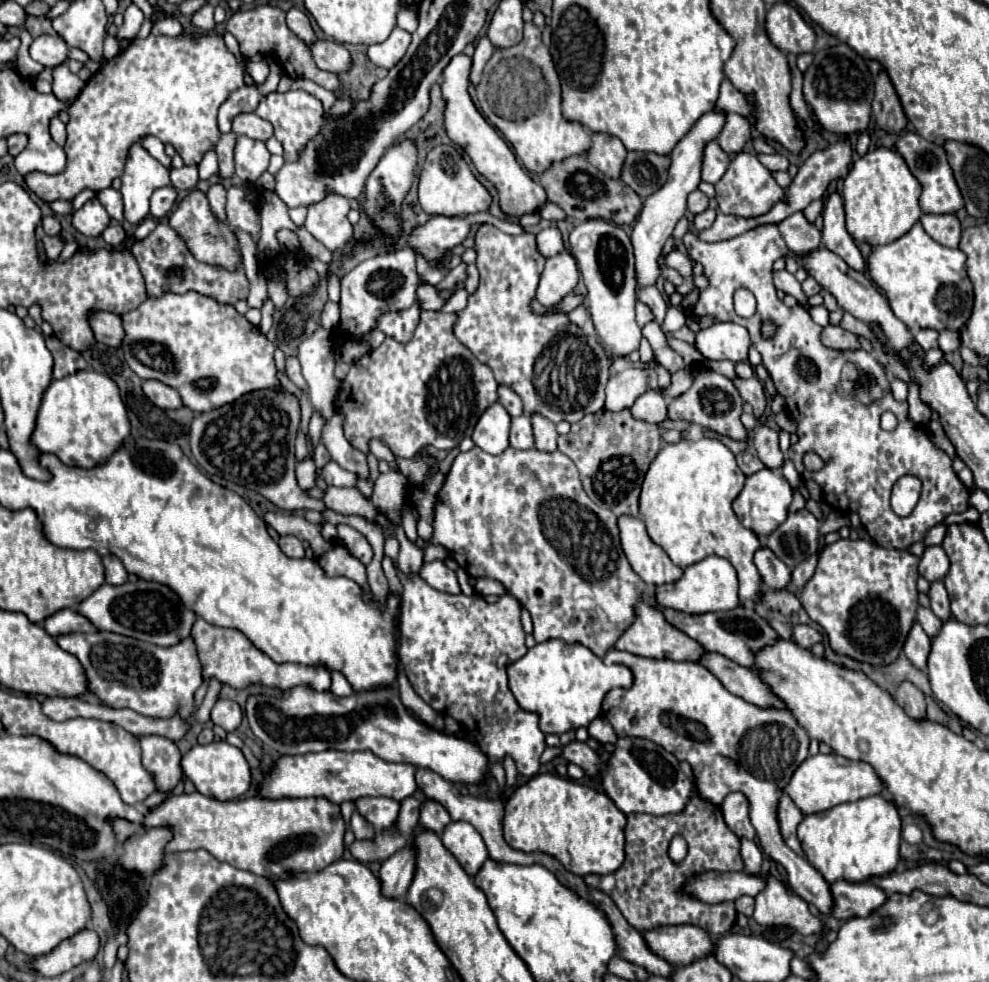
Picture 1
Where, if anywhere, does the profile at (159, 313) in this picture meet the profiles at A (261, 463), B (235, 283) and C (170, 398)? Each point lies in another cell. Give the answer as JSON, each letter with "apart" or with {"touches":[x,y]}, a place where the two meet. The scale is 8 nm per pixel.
{"A":{"touches":[237,399]},"B":{"touches":[192,291]},"C":{"touches":[169,386]}}

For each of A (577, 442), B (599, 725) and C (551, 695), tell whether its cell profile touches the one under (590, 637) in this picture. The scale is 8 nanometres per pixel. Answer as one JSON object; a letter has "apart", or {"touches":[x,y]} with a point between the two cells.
{"A":{"touches":[583,487]},"B":"apart","C":{"touches":[571,643]}}

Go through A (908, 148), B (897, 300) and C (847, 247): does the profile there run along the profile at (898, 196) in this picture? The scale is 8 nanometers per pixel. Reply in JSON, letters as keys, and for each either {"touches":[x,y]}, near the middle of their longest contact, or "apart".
{"A":{"touches":[913,176]},"B":{"touches":[896,238]},"C":{"touches":[845,221]}}

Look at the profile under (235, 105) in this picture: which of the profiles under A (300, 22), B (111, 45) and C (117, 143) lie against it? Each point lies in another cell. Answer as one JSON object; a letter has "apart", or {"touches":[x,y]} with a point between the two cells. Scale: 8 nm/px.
{"A":"apart","B":"apart","C":{"touches":[221,105]}}

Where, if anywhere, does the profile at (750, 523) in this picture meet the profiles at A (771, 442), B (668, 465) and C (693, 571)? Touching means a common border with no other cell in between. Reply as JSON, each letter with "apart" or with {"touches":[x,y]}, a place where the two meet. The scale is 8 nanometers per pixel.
{"A":{"touches":[772,468]},"B":{"touches":[739,519]},"C":"apart"}

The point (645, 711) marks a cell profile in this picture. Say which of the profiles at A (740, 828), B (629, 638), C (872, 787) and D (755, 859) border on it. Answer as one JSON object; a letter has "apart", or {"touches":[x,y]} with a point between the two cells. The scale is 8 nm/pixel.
{"A":{"touches":[748,809]},"B":{"touches":[653,657]},"C":{"touches":[793,773]},"D":{"touches":[759,846]}}

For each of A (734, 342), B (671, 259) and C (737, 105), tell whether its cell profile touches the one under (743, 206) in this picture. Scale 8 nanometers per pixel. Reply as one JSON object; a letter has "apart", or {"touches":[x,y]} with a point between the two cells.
{"A":"apart","B":"apart","C":"apart"}

